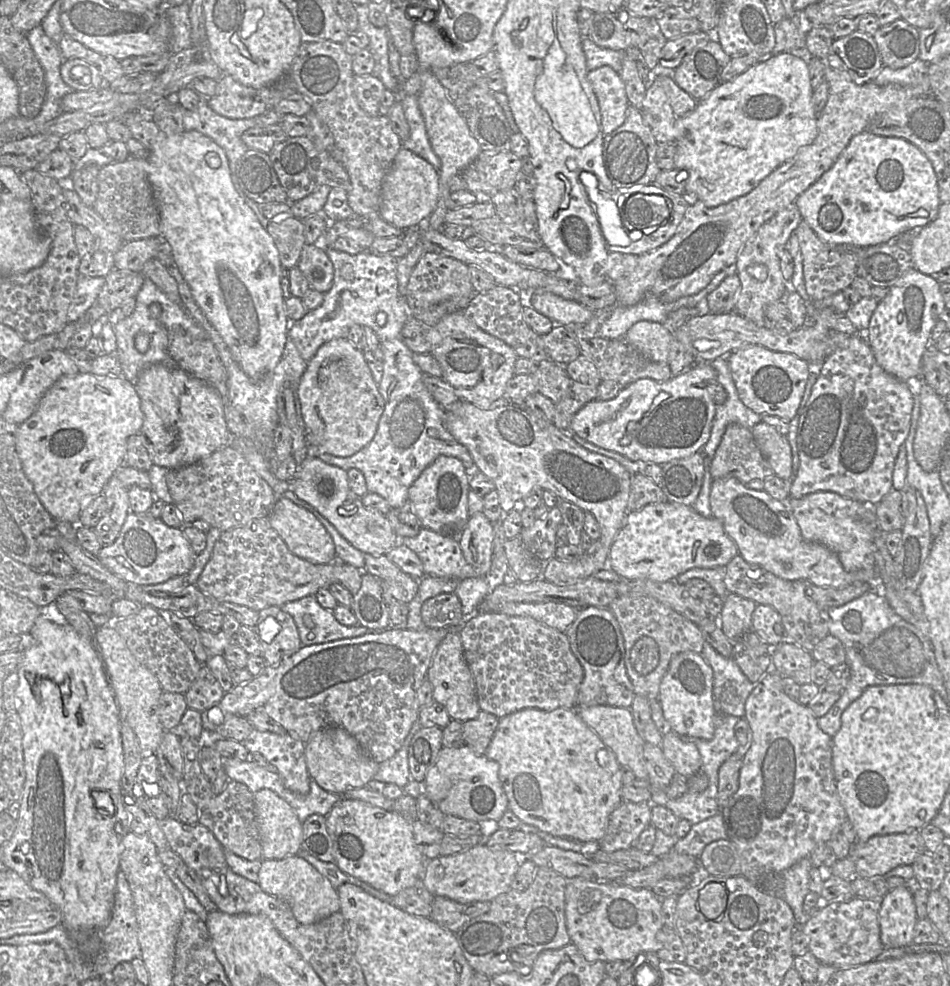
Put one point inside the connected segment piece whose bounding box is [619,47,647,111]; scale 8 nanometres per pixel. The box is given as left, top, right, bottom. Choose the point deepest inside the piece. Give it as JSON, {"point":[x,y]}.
{"point":[635,88]}

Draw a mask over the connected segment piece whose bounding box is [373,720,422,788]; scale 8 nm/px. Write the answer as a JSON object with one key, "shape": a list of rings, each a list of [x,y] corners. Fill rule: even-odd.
{"shape":[[[416,720],[402,746],[393,757],[379,764],[378,770],[373,779],[385,783],[393,783],[403,788],[411,777],[408,764],[408,748],[414,735],[422,728],[419,720]]]}

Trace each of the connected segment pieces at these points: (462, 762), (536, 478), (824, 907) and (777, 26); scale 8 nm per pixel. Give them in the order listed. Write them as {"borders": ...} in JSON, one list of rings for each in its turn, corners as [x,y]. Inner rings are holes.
{"borders":[[[[468,746],[442,747],[424,779],[424,792],[445,815],[475,822],[498,821],[508,809],[508,798],[499,780],[499,764],[477,755]]],[[[506,397],[499,399],[498,401],[494,402],[489,409],[484,409],[480,406],[477,406],[473,403],[466,402],[466,401],[457,401],[450,407],[450,410],[446,411],[445,415],[445,426],[446,429],[451,433],[451,435],[462,445],[464,445],[473,461],[474,464],[489,478],[495,485],[495,490],[499,496],[499,504],[501,509],[503,510],[504,514],[509,513],[511,510],[518,508],[521,506],[522,500],[535,488],[541,488],[542,490],[548,490],[556,495],[561,500],[569,501],[579,508],[581,508],[584,512],[590,512],[593,514],[595,519],[597,520],[601,535],[599,538],[600,542],[600,550],[605,550],[605,553],[608,553],[613,544],[618,532],[620,529],[625,525],[625,519],[628,515],[627,512],[627,505],[630,495],[630,486],[631,486],[631,478],[632,475],[616,460],[606,457],[601,454],[597,454],[591,452],[579,444],[577,444],[568,434],[563,433],[560,431],[553,422],[547,421],[546,419],[542,418],[541,416],[537,416],[533,413],[525,404],[516,404],[509,400]]],[[[860,897],[821,903],[818,911],[801,926],[807,936],[808,950],[821,964],[837,969],[874,961],[884,950],[879,925],[881,903],[882,899]]],[[[796,11],[792,17],[785,17],[774,24],[775,47],[771,54],[789,52],[806,47],[806,36],[813,24],[804,12]]]]}

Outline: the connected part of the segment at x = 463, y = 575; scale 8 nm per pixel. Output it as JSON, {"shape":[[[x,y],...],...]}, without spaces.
{"shape":[[[421,527],[417,536],[400,538],[400,543],[418,555],[422,561],[426,576],[431,575],[457,580],[480,576],[465,560],[458,536],[442,535],[428,528]]]}

